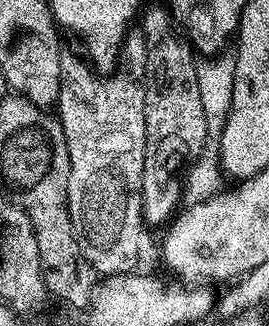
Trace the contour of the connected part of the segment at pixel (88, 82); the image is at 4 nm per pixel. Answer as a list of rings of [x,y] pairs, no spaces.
[[[130,28],[126,33],[123,40],[123,59],[124,55],[125,73],[113,71],[108,75],[98,75],[88,64],[85,66],[79,58],[72,57],[69,51],[62,52],[61,90],[55,102],[55,109],[67,139],[67,199],[71,227],[77,236],[79,251],[85,256],[87,263],[91,263],[94,274],[105,277],[114,277],[117,273],[132,273],[138,268],[137,264],[141,261],[141,240],[147,232],[141,206],[145,158],[145,87],[142,81],[145,76],[145,37],[140,28]]]

